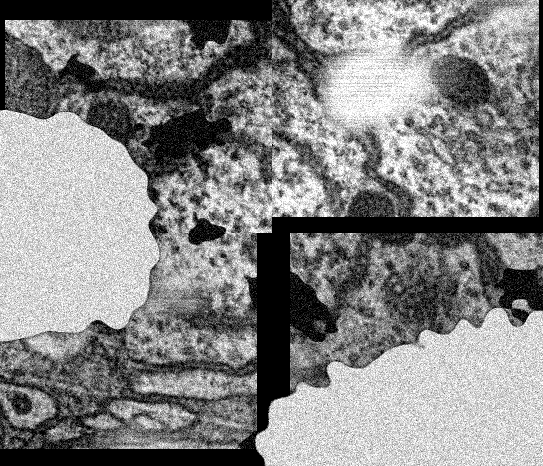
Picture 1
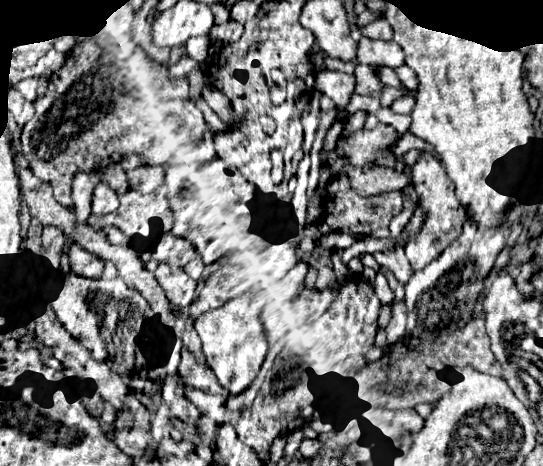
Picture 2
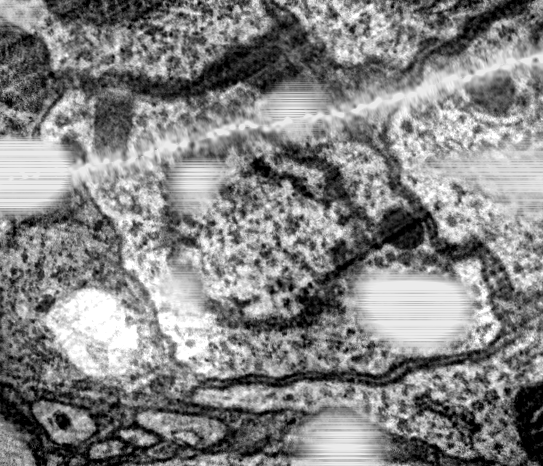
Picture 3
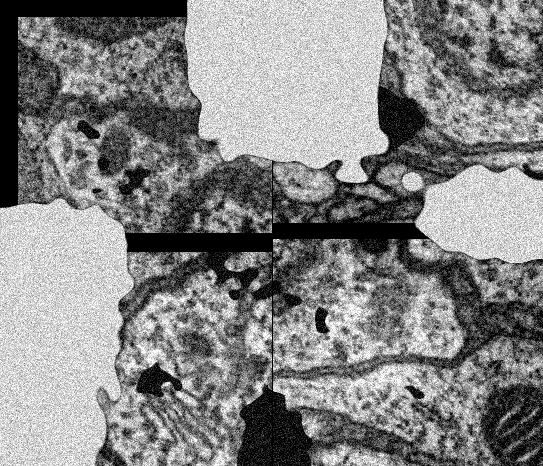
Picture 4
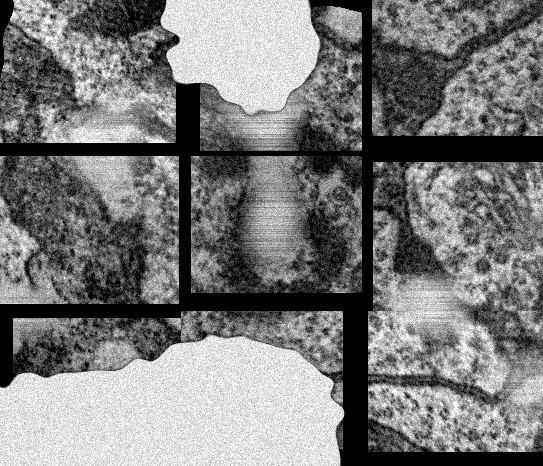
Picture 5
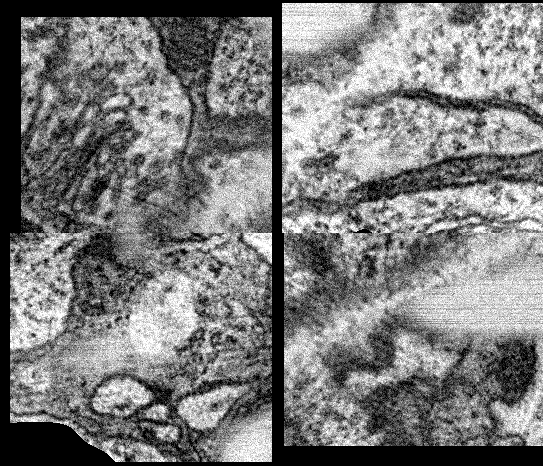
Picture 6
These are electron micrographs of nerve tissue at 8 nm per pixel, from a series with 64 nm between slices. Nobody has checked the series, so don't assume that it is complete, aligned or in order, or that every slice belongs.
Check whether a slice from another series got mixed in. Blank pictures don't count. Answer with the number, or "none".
2

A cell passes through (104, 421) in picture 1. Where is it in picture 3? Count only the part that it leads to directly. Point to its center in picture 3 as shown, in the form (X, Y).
(134, 436)

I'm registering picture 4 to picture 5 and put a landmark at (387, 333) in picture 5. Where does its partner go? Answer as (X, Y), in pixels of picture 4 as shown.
(336, 320)

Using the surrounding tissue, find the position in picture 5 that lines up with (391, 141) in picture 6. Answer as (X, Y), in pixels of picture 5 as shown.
(442, 424)

